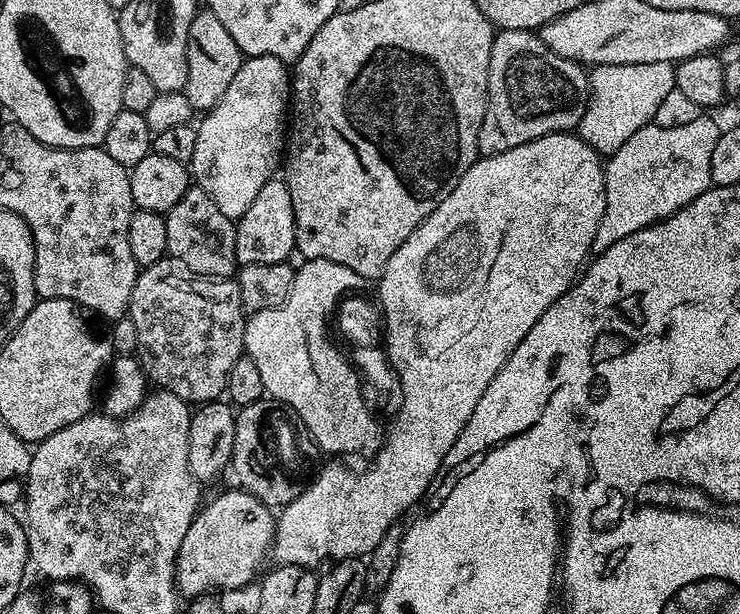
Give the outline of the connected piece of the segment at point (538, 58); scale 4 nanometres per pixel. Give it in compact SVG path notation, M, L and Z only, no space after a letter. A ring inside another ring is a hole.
M523 28L497 31L490 46L488 105L478 130L478 153L480 156L502 154L546 134L579 129L587 105L585 65L554 54L535 31Z

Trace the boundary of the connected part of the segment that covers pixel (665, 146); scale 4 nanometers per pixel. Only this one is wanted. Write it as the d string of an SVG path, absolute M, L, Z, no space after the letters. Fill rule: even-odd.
M700 114L697 120L692 120L689 124L672 124L669 128L663 128L660 122L647 124L607 157L604 164L606 210L602 210L602 222L598 222L598 234L594 234L593 253L604 252L614 246L614 242L622 242L622 238L630 238L630 234L638 234L638 230L657 224L667 216L673 216L677 210L694 202L698 194L713 187L710 178L710 157L714 154L714 146L722 128L708 116L711 115Z

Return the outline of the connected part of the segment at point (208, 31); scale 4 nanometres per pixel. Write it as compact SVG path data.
M207 10L197 11L196 17L190 22L190 34L188 35L188 49L186 50L186 86L184 97L190 102L194 110L207 110L213 108L226 94L234 74L244 65L246 57L240 51L238 42L230 38L226 26L214 18L214 14Z

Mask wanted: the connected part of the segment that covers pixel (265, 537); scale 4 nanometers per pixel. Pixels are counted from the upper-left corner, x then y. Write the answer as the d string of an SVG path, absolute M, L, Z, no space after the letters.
M243 490L224 492L212 501L205 503L190 522L186 538L178 550L174 583L184 598L195 598L211 593L212 588L244 588L252 579L257 579L256 571L267 561L272 547L272 538L276 535L276 522L273 509L262 503L254 494Z

